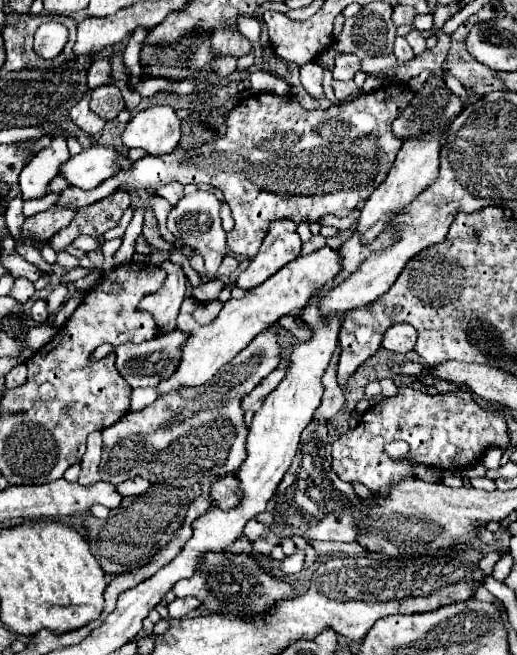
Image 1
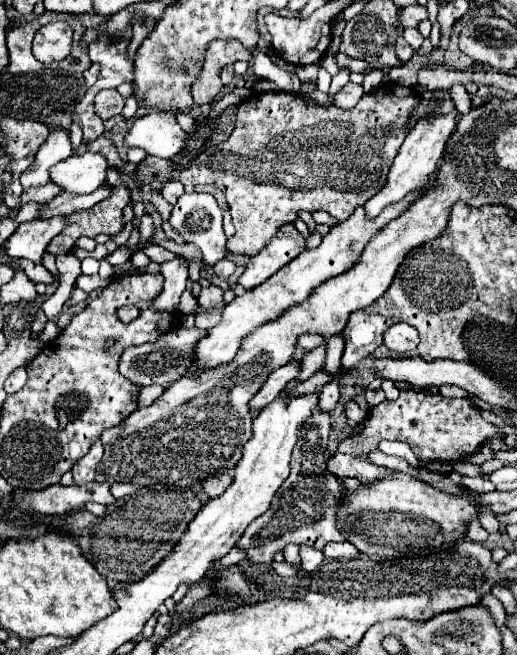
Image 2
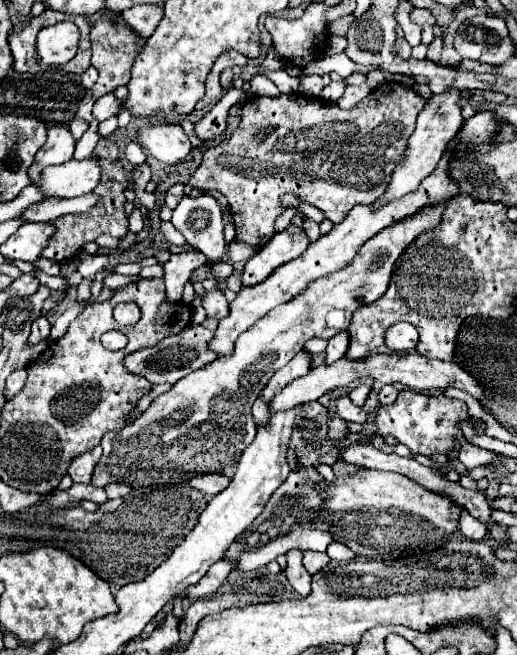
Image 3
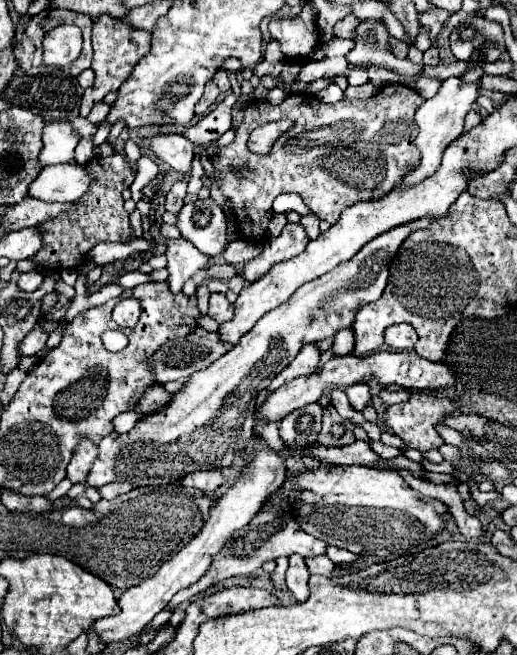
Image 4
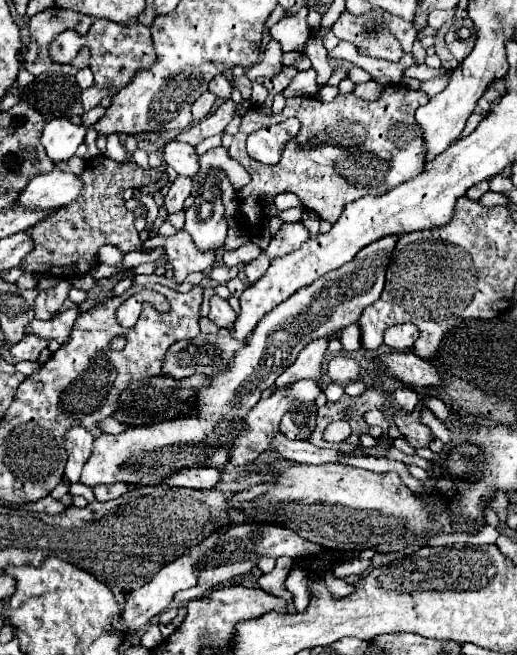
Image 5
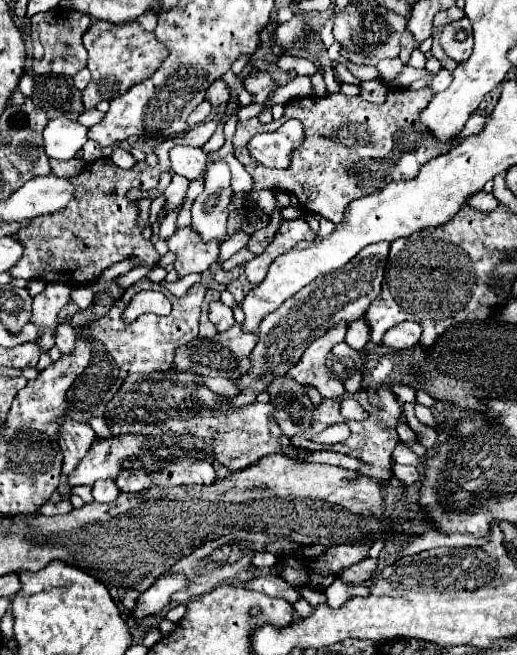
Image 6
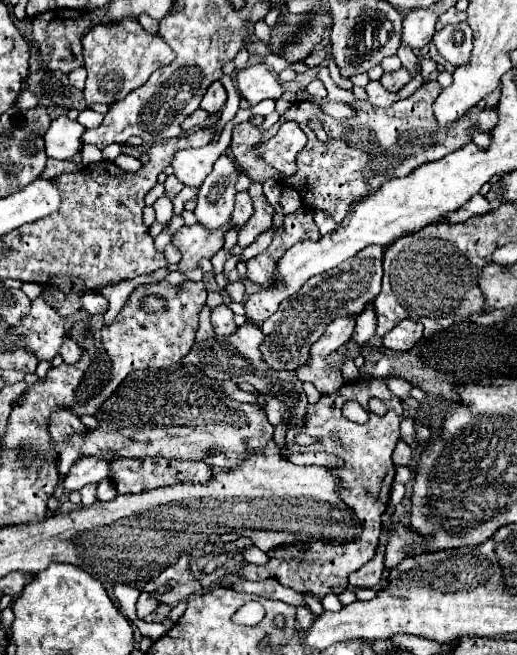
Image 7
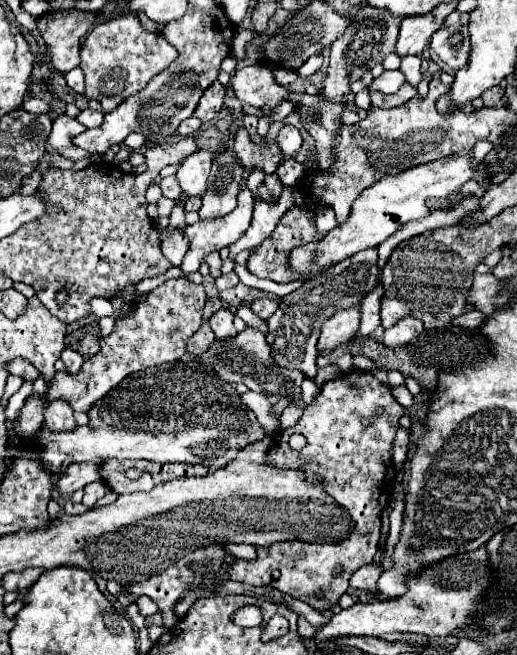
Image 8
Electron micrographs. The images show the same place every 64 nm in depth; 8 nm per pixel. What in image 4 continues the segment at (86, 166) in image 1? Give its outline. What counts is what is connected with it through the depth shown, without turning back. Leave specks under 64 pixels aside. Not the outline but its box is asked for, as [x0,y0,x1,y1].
[28,164,90,202]

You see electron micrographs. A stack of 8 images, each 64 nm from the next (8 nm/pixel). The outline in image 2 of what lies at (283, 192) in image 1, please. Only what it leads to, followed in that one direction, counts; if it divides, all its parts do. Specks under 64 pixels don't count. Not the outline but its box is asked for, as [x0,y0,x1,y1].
[40,82,416,256]

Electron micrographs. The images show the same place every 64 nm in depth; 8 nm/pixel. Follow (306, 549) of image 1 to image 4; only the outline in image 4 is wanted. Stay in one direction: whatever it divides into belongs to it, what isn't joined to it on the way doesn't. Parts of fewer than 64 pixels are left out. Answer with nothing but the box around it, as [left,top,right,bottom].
[306,556,334,578]

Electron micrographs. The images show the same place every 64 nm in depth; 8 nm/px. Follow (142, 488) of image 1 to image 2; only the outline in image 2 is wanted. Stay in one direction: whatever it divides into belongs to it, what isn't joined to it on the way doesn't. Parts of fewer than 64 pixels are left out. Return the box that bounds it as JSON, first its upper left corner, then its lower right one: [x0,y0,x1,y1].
[110,484,138,498]

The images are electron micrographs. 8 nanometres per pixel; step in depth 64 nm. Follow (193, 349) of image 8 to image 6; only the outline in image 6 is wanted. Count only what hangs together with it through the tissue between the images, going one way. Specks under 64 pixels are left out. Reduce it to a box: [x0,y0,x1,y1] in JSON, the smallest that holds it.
[200,302,218,338]

